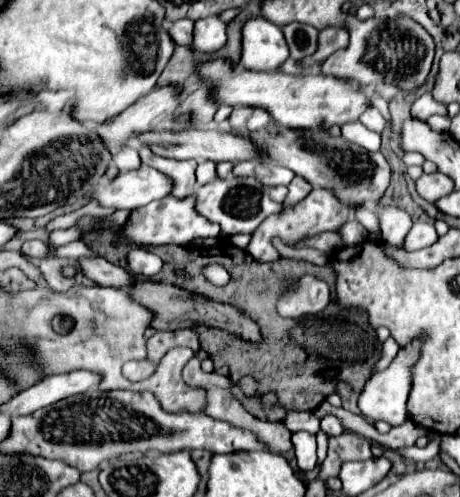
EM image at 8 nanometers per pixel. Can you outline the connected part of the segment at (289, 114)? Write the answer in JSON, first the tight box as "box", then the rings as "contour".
{"box":[197,60,371,128],"contour":[[[213,60],[197,66],[199,76],[207,76],[213,84],[217,104],[229,106],[255,106],[265,108],[283,128],[331,128],[359,120],[359,116],[371,106],[361,88],[351,80],[333,78],[325,74],[291,76],[285,72],[233,72],[229,60]]]}

